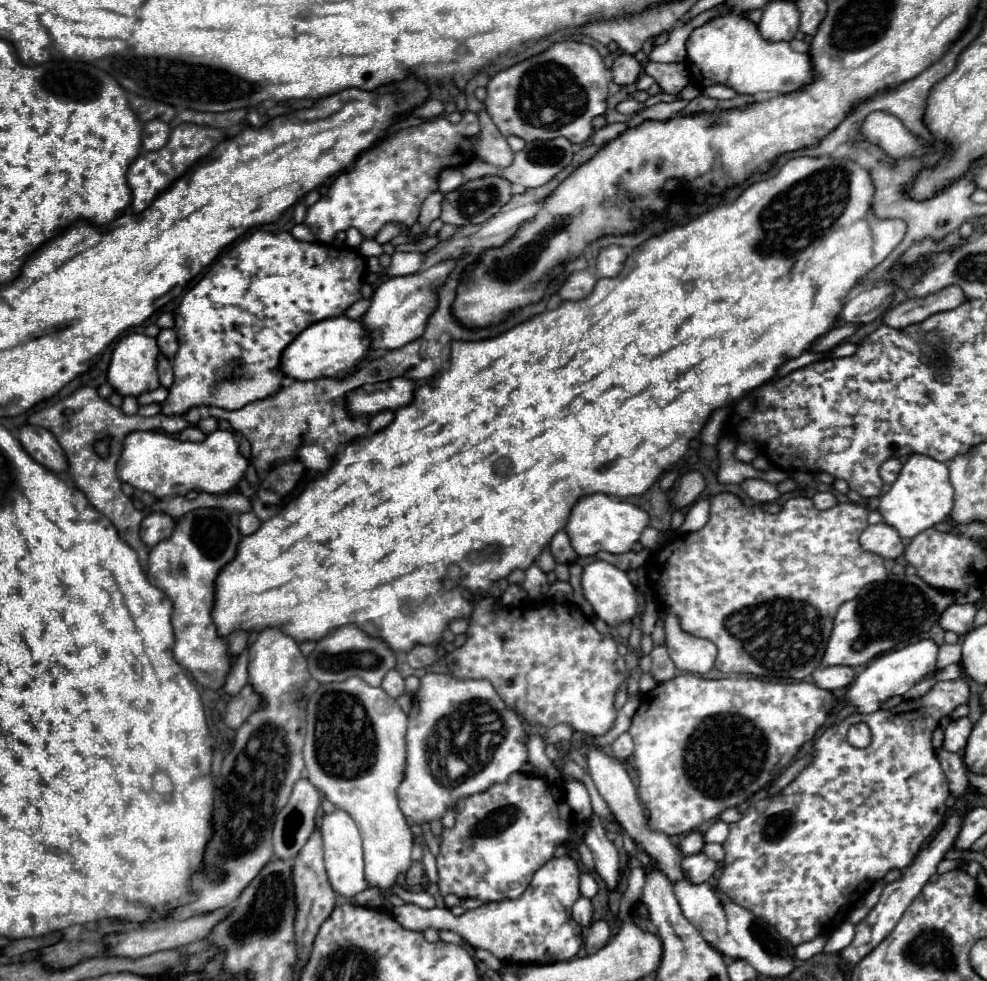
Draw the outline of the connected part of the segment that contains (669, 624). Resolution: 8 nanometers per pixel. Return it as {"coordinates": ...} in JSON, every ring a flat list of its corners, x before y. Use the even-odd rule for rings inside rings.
{"coordinates":[[666,616,664,626,666,648,672,662,676,662,678,670,690,674,706,674,714,668,718,650,710,640,682,632,676,622,676,616]]}

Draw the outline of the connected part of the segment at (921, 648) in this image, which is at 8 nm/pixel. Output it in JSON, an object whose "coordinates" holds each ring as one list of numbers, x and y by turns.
{"coordinates":[[930,638,918,640,918,642,908,644,908,646,900,648,900,650,886,652,886,654,874,658,870,662,870,666,856,676,850,690,846,692,846,700,850,704,854,704,856,710,862,712,862,714,876,712,876,710,880,710,882,702,886,702,892,696,906,694,924,676,936,672,936,656,938,656,938,644,934,640,930,640]]}

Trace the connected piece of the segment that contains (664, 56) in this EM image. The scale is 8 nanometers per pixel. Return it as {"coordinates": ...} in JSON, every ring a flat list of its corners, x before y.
{"coordinates":[[720,4,720,6,714,6,714,8,710,8,710,10,702,12,702,14,698,14,696,18,692,18,692,20,690,20,688,24,684,24,682,28,676,26,676,28,670,32,668,40,666,40,664,44,656,46,656,48,650,52,648,58,650,58,652,62,684,62,684,60,686,60,686,48,684,48,684,44,686,44,686,38,690,36,690,32,692,32,694,28,706,24,712,16,716,16,716,14,720,14,720,12,726,12,726,10,728,10,728,6,726,6,726,4]]}

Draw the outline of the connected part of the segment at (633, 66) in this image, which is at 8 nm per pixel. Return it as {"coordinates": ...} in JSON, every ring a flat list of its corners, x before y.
{"coordinates":[[620,54,614,60,614,66,612,66,610,74,612,74,612,80,620,86,634,84,638,80,638,76,642,74,642,64,630,54]]}

